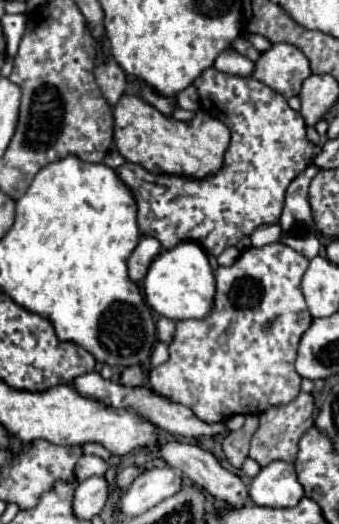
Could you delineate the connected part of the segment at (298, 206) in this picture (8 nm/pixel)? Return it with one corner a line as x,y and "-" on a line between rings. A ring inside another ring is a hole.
310,165
290,183
290,187
286,189
284,209
280,217
280,227
282,227
280,243
296,249
308,259
316,257
320,251
318,231
308,203
308,187
318,173
320,169
316,169
316,165

